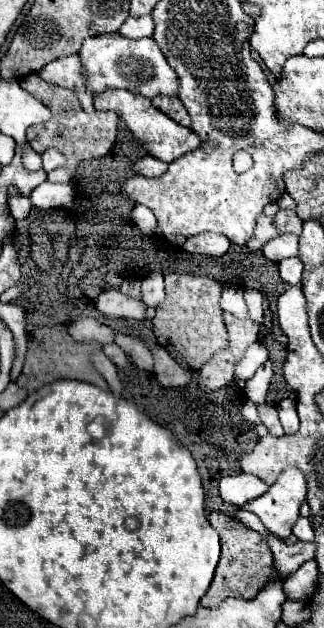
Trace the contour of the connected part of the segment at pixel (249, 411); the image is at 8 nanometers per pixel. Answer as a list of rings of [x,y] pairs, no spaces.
[[[248,399],[241,406],[241,414],[252,424],[261,423],[255,404]]]

